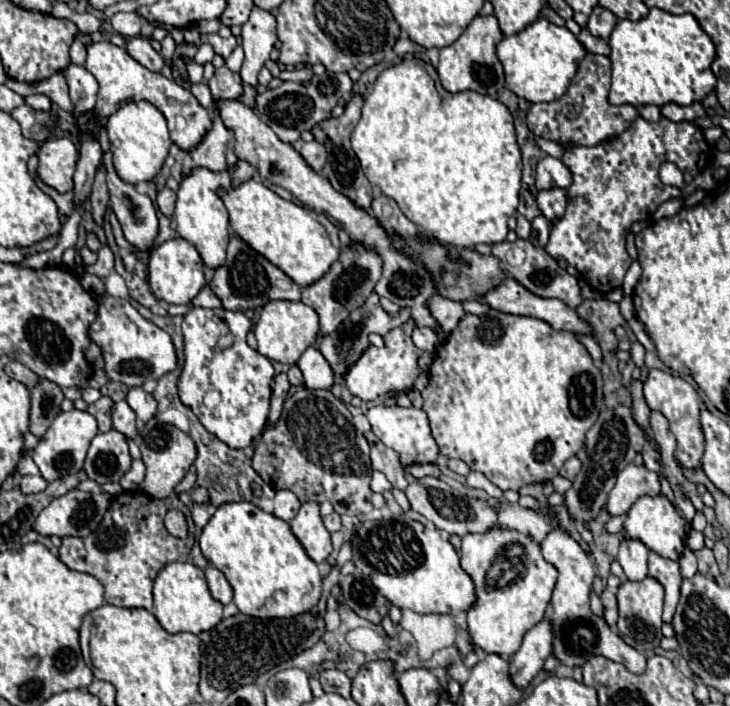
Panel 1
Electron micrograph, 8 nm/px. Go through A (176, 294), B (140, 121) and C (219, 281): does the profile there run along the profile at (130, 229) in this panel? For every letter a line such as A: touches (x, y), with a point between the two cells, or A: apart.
A: touches (147, 257)
B: touches (117, 172)
C: apart

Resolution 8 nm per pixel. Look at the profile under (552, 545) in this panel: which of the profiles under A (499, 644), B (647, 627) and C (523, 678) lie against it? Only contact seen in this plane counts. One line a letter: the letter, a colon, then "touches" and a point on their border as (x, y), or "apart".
A: touches (556, 579)
B: touches (630, 645)
C: touches (551, 634)

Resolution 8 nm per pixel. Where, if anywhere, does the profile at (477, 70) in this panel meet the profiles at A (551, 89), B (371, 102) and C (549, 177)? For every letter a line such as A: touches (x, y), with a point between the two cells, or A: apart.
A: touches (500, 62)
B: touches (463, 90)
C: apart

